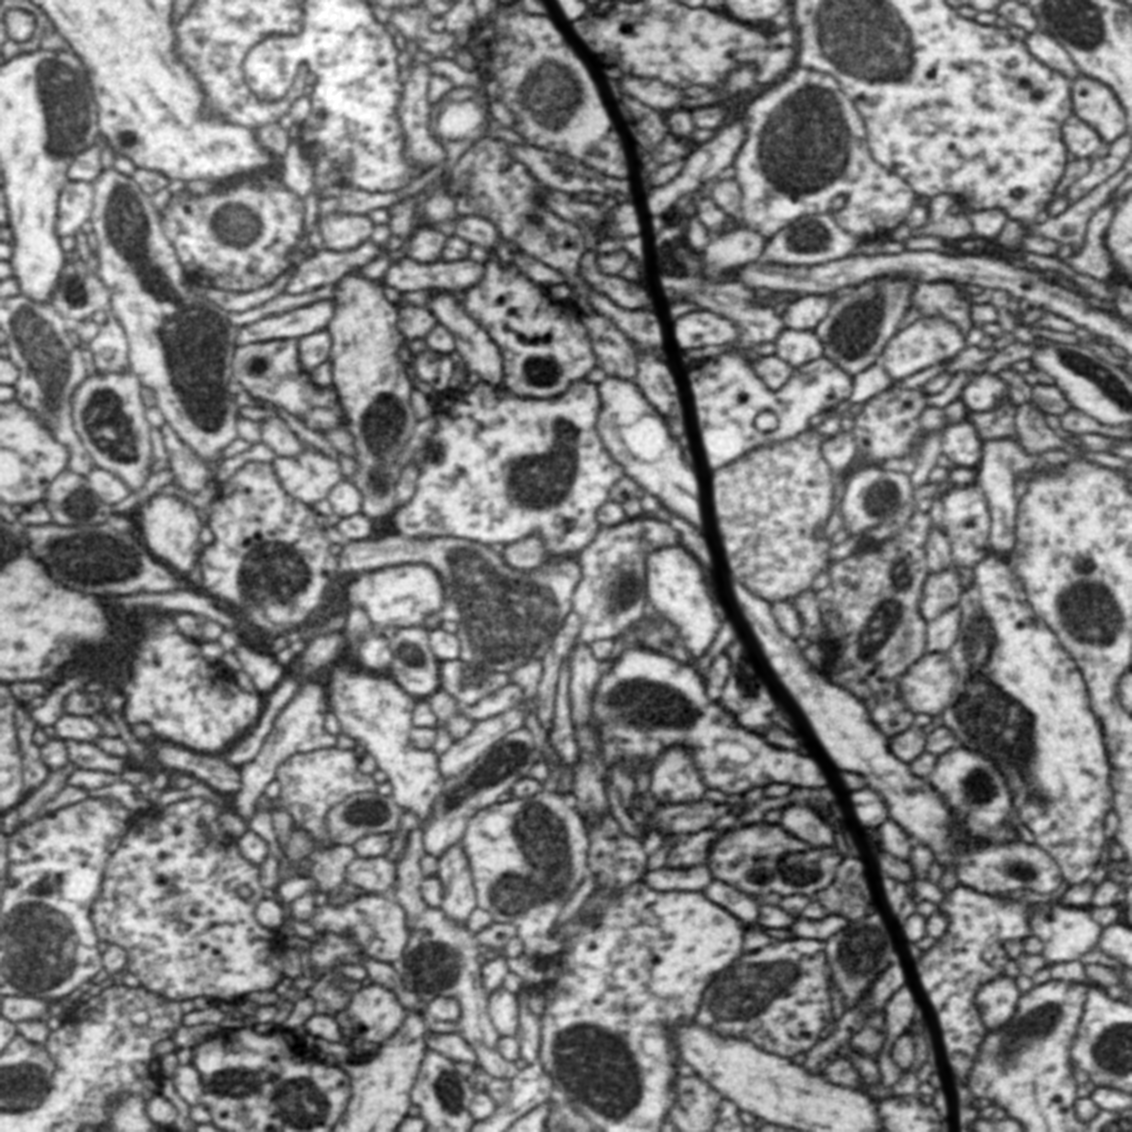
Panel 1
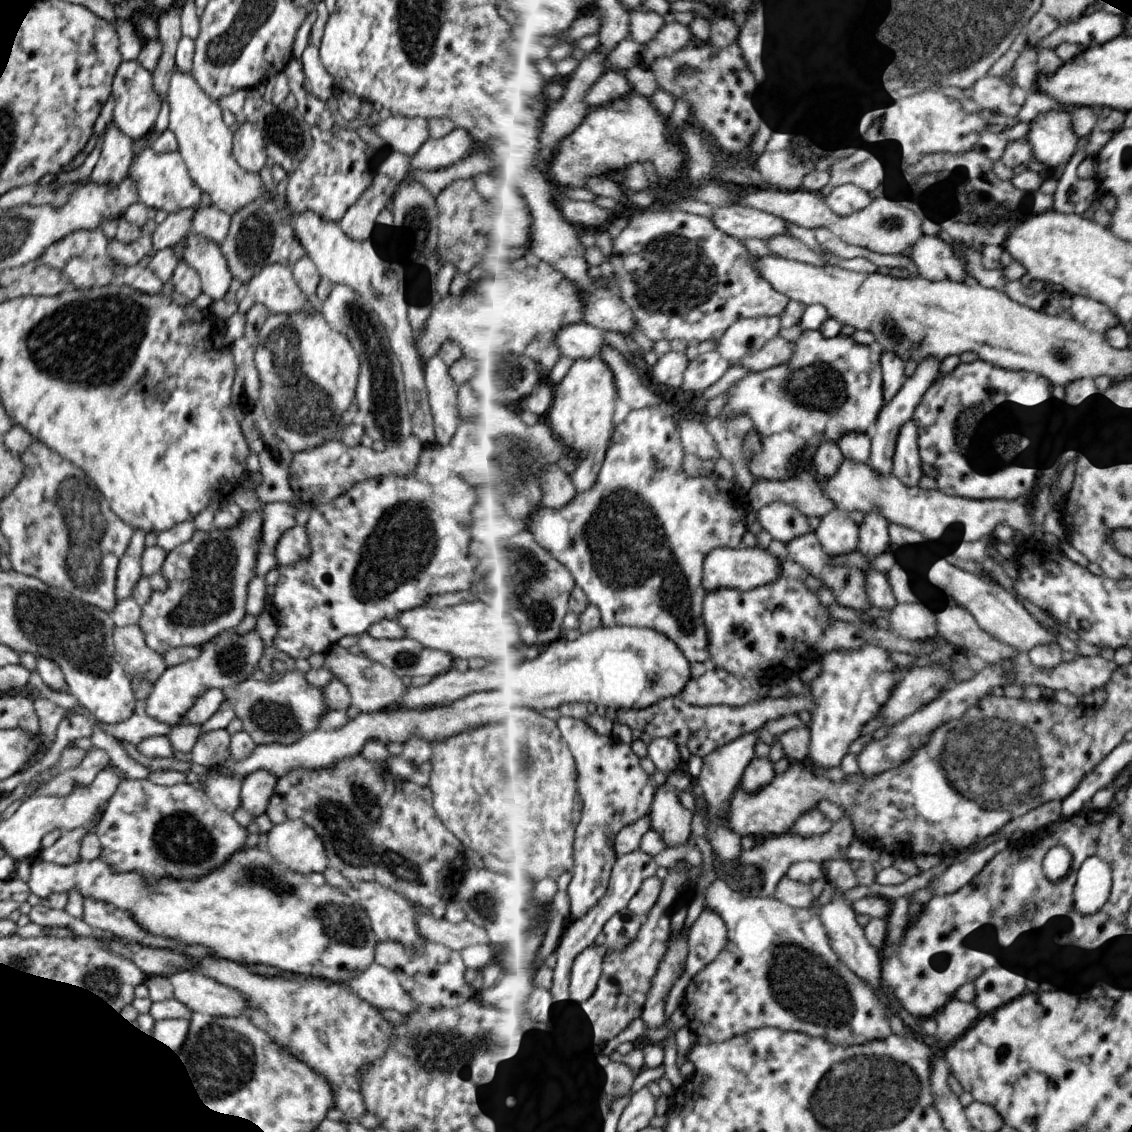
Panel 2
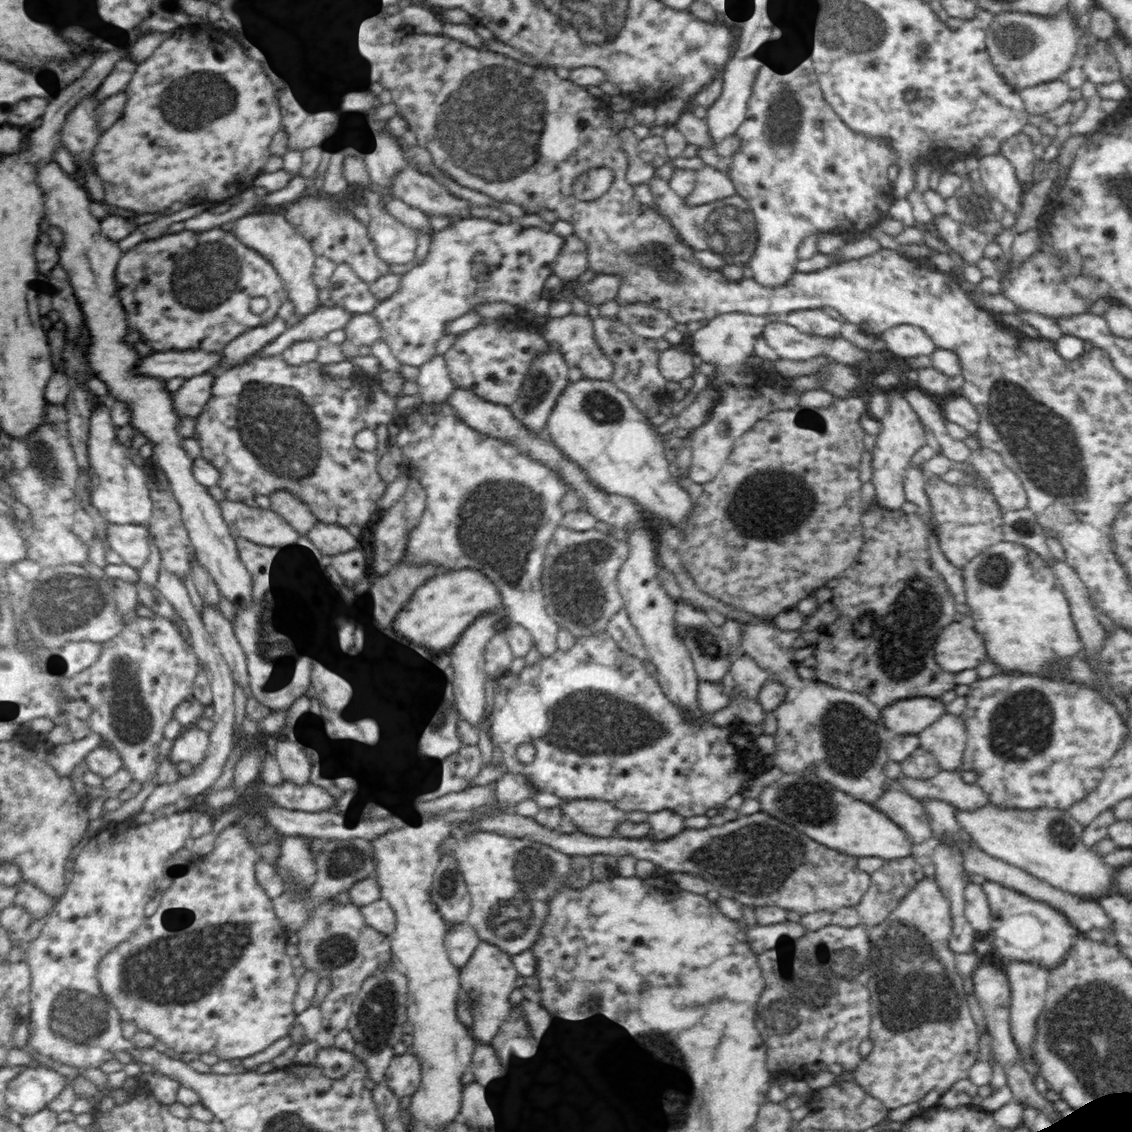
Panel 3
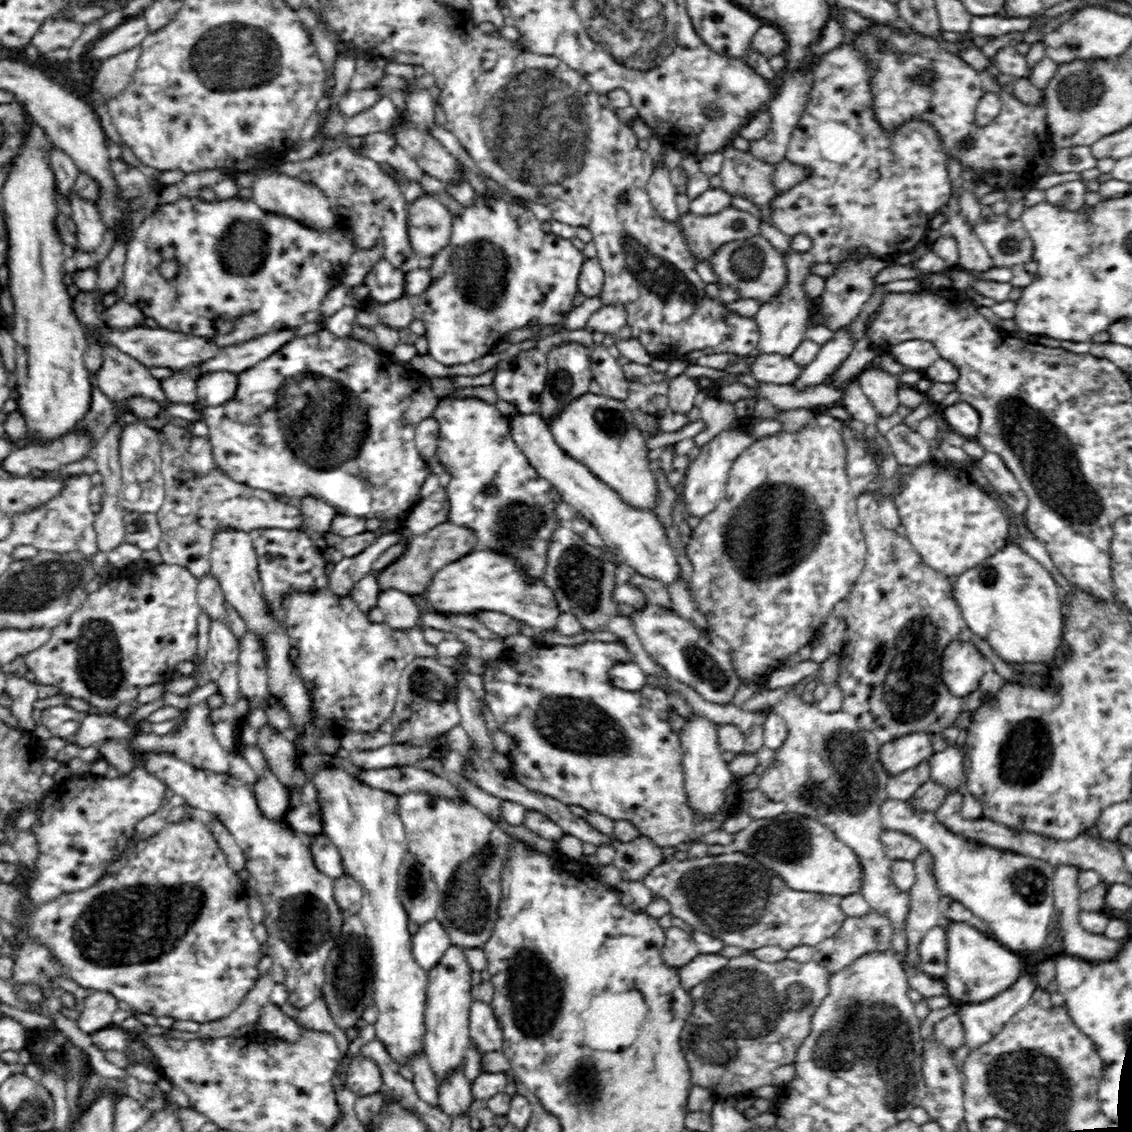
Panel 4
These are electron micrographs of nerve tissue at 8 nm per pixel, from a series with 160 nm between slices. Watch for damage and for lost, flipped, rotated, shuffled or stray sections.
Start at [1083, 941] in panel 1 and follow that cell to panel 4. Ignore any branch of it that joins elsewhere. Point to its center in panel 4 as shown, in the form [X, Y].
[1018, 897]

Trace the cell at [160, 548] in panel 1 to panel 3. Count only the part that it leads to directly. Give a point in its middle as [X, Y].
[216, 624]

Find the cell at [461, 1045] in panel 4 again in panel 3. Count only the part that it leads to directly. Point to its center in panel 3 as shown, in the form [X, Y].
[488, 979]

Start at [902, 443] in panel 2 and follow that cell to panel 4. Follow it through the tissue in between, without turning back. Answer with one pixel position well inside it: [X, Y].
[238, 359]

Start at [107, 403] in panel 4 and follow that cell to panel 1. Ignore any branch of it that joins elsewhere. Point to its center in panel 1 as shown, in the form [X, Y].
[51, 367]

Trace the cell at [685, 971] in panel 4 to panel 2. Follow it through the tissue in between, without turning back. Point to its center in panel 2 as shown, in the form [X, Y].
[129, 569]

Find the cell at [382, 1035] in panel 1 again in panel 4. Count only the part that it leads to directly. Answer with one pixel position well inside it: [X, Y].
[363, 1076]

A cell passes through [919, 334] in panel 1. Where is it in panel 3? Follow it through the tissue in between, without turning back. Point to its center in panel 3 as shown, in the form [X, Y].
[903, 341]

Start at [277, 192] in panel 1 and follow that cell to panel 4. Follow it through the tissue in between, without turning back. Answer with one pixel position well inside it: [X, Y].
[238, 263]

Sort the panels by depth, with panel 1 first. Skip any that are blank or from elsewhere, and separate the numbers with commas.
1, 2, 3, 4

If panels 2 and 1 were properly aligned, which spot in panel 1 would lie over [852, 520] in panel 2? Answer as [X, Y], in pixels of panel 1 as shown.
[394, 306]

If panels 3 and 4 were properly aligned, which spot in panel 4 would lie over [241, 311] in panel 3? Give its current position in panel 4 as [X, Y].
[278, 285]

